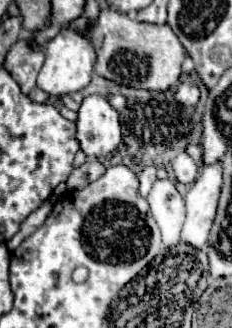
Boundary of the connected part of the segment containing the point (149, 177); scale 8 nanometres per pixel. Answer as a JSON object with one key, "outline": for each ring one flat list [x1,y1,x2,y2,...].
{"outline":[[145,167,141,173,139,173,139,193,143,197,147,197,147,193,151,191,153,183,155,183,155,167]]}

